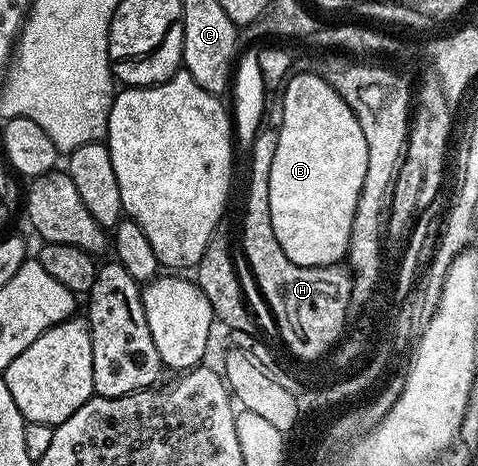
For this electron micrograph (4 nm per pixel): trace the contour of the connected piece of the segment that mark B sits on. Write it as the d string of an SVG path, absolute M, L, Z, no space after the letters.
M320 72L296 73L285 82L286 90L282 89L280 93L286 113L281 114L279 142L276 143L271 174L268 175L268 207L272 215L272 231L276 231L276 239L280 239L280 247L284 255L292 259L292 263L300 267L336 265L347 256L347 246L343 242L341 245L333 241L330 238L334 233L333 227L322 225L318 217L353 217L360 191L364 187L364 175L368 171L368 142L364 139L364 131L360 131L360 123L352 107L344 103L342 96Z

